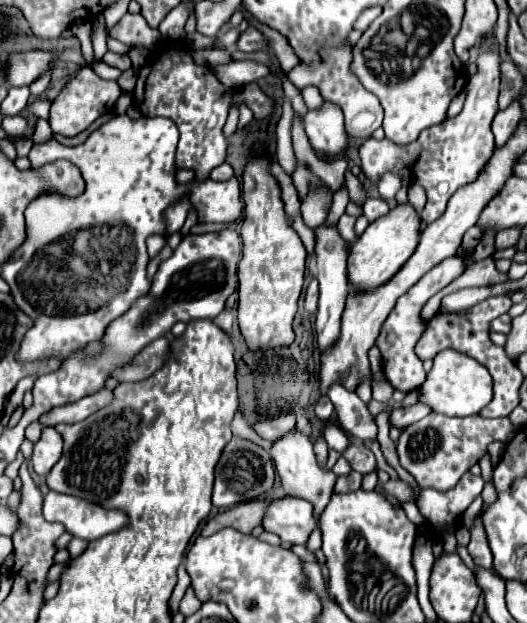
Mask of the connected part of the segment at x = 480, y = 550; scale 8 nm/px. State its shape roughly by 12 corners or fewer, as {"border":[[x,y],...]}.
{"border":[[480,516],[472,526],[470,552],[474,564],[492,570],[488,548]]}

